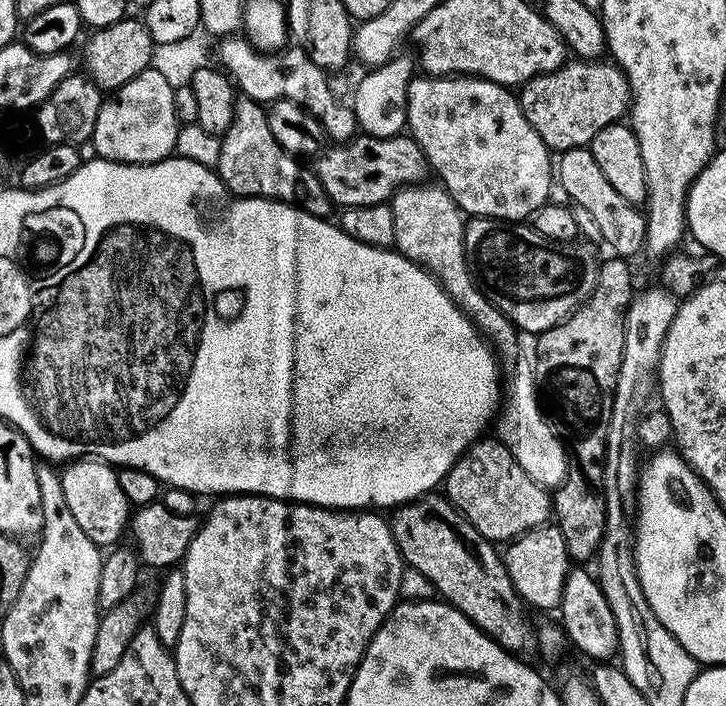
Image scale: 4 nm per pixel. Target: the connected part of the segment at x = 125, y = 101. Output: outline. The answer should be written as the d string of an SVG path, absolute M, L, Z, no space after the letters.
M148 67L130 82L115 89L112 96L103 101L90 141L96 147L95 155L120 164L156 164L167 160L176 151L178 121L174 114L174 94L169 82Z

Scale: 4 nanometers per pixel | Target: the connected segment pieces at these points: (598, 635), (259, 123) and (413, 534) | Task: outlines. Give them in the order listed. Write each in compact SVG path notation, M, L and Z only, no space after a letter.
M572 566L568 570L568 587L564 589L564 601L558 609L559 623L562 625L567 643L572 644L592 662L608 662L619 653L618 622L606 594L602 594L600 581L595 575L587 572L587 567Z
M241 95L234 106L234 122L230 122L230 130L226 130L220 137L220 154L214 169L229 192L234 196L263 196L266 200L278 200L281 204L295 204L303 212L315 216L331 217L331 212L334 211L332 199L326 194L322 182L318 182L315 171L304 164L307 163L301 162L297 157L291 156L285 148L278 146L278 138L274 138L270 130L265 105Z
M440 494L409 500L391 513L394 542L405 565L421 572L452 607L469 616L486 635L513 654L537 651L536 628L520 595L510 582L501 553L457 508Z

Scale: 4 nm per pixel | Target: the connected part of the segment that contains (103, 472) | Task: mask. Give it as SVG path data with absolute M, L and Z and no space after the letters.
M78 458L63 467L60 481L70 511L86 536L101 548L117 545L130 522L130 505L118 483L115 467L95 458Z

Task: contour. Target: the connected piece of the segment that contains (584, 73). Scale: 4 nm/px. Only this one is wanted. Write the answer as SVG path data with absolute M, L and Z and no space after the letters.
M572 58L558 70L536 76L533 80L527 80L519 89L518 99L522 106L522 114L526 114L526 122L530 122L530 126L534 126L538 138L542 138L544 145L553 153L561 154L571 148L591 145L594 134L598 134L598 130L625 119L632 103L632 91L628 85L628 79L615 62L604 63L603 59Z

